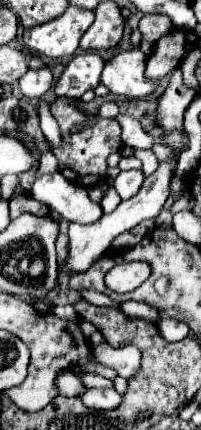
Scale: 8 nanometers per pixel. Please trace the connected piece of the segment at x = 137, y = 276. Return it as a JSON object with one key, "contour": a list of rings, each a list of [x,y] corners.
{"contour":[[[146,262],[122,263],[108,271],[105,275],[105,284],[116,293],[127,293],[140,287],[150,274],[151,267]]]}

